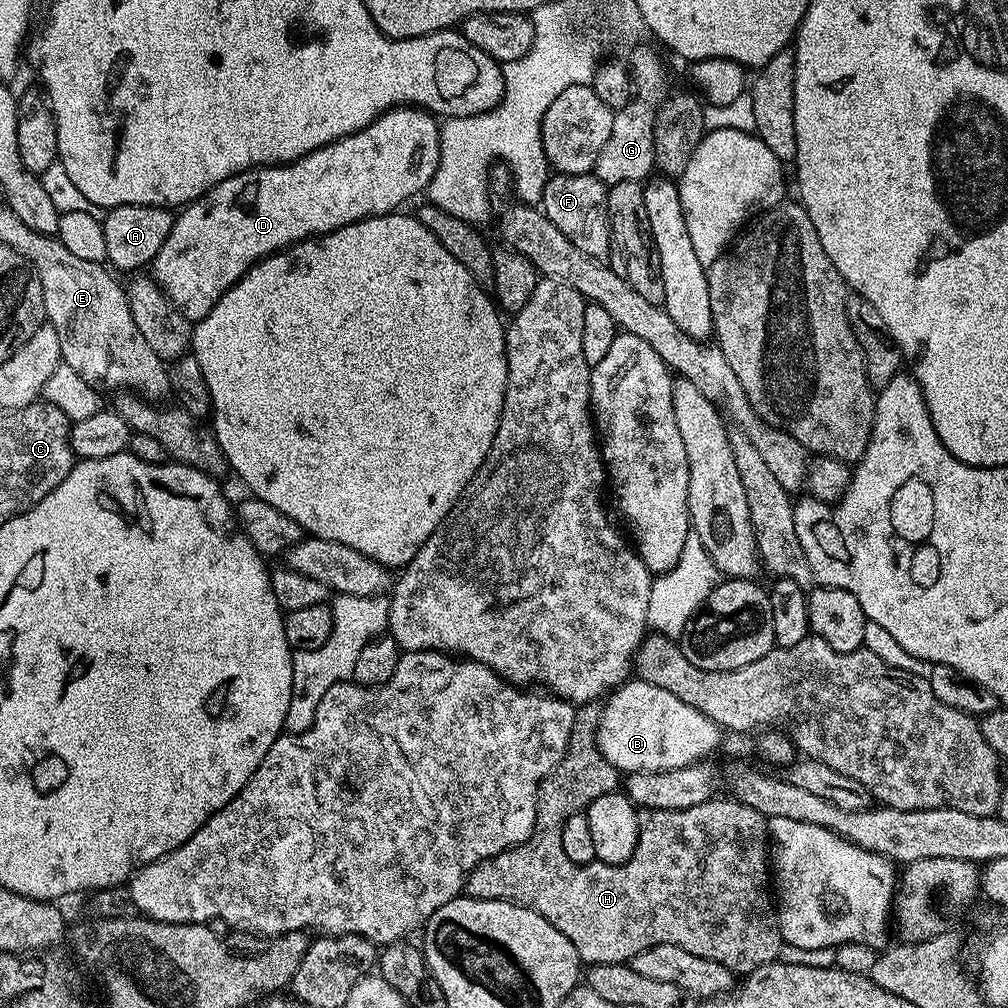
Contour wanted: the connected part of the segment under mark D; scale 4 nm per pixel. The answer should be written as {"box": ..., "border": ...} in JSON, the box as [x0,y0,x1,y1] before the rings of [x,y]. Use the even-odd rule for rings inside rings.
{"box":[150,106,440,322],"border":[[[415,106],[392,108],[388,112],[383,112],[374,122],[367,124],[361,132],[343,136],[341,140],[336,140],[333,144],[315,148],[310,154],[286,164],[269,164],[262,168],[247,168],[245,172],[239,172],[222,182],[218,182],[218,186],[214,186],[206,194],[202,194],[198,199],[193,200],[191,204],[181,207],[178,215],[173,219],[170,238],[166,238],[162,250],[158,250],[158,254],[152,259],[150,275],[159,284],[160,289],[167,292],[173,304],[189,320],[195,322],[206,318],[206,314],[210,314],[210,310],[218,302],[218,298],[222,298],[222,294],[226,294],[226,290],[230,290],[230,286],[239,282],[252,269],[253,264],[265,260],[267,256],[272,256],[275,252],[282,252],[300,240],[309,240],[312,236],[324,236],[342,226],[350,226],[354,222],[365,220],[368,216],[386,216],[389,212],[397,211],[401,206],[404,206],[400,204],[406,203],[419,188],[420,191],[427,189],[428,183],[432,181],[434,176],[434,170],[438,170],[439,157],[440,124],[437,117],[433,113],[425,112],[423,108]]]}

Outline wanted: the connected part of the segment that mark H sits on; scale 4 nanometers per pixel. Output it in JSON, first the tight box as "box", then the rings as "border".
{"box":[464,702,782,974],"border":[[[596,702],[581,704],[576,708],[574,730],[570,734],[566,754],[562,758],[562,762],[556,767],[555,774],[549,776],[546,780],[540,781],[540,793],[536,799],[536,825],[530,834],[530,838],[526,842],[522,842],[513,848],[507,848],[505,852],[499,852],[489,860],[484,860],[481,864],[476,865],[475,870],[468,875],[468,880],[464,884],[464,892],[473,896],[475,900],[509,900],[511,904],[520,904],[523,908],[532,908],[542,918],[546,918],[546,922],[550,922],[550,926],[554,926],[559,932],[566,934],[566,938],[570,938],[570,942],[574,946],[576,953],[580,955],[581,961],[588,966],[593,964],[628,964],[634,958],[634,954],[642,954],[642,950],[659,944],[682,946],[682,950],[690,950],[690,954],[694,954],[698,958],[718,962],[722,966],[729,968],[734,974],[747,974],[758,966],[773,963],[777,959],[782,941],[780,939],[778,912],[774,907],[773,893],[770,891],[768,820],[767,817],[758,814],[752,807],[748,807],[732,798],[729,798],[729,800],[713,798],[707,800],[706,803],[700,803],[698,806],[692,806],[687,810],[674,810],[668,811],[666,814],[660,814],[660,820],[639,822],[639,836],[634,854],[626,863],[622,864],[608,864],[597,860],[588,864],[580,864],[570,862],[570,858],[566,858],[566,854],[562,854],[562,826],[565,818],[584,812],[599,796],[617,791],[622,784],[620,769],[610,766],[606,762],[604,755],[598,750],[596,731],[600,725],[600,709],[601,705]]]}

